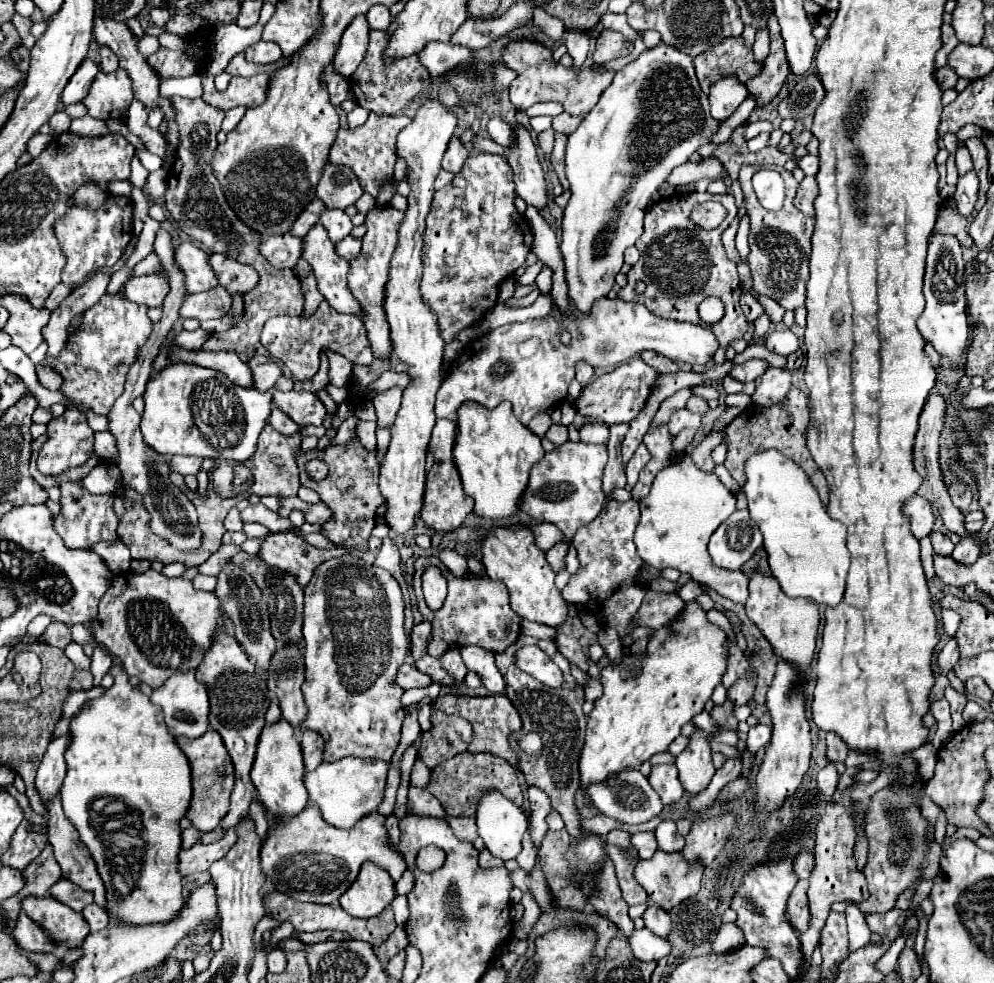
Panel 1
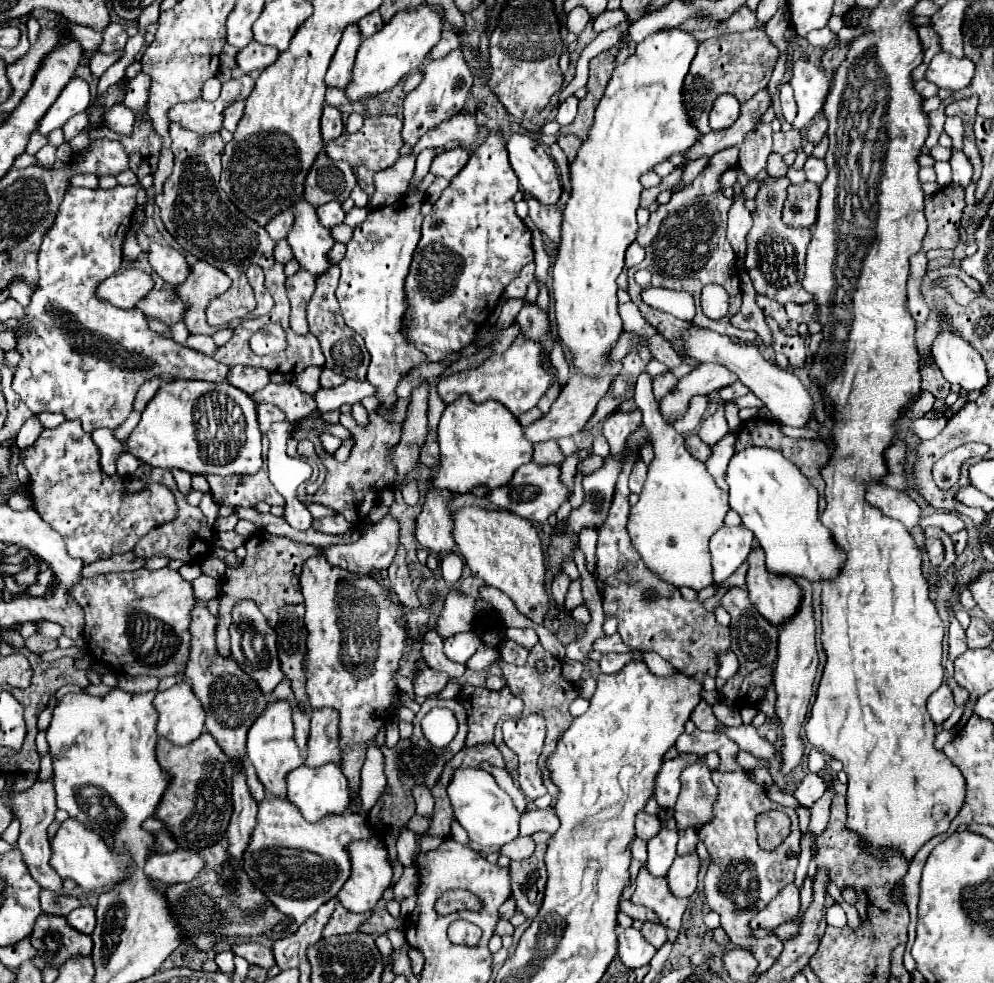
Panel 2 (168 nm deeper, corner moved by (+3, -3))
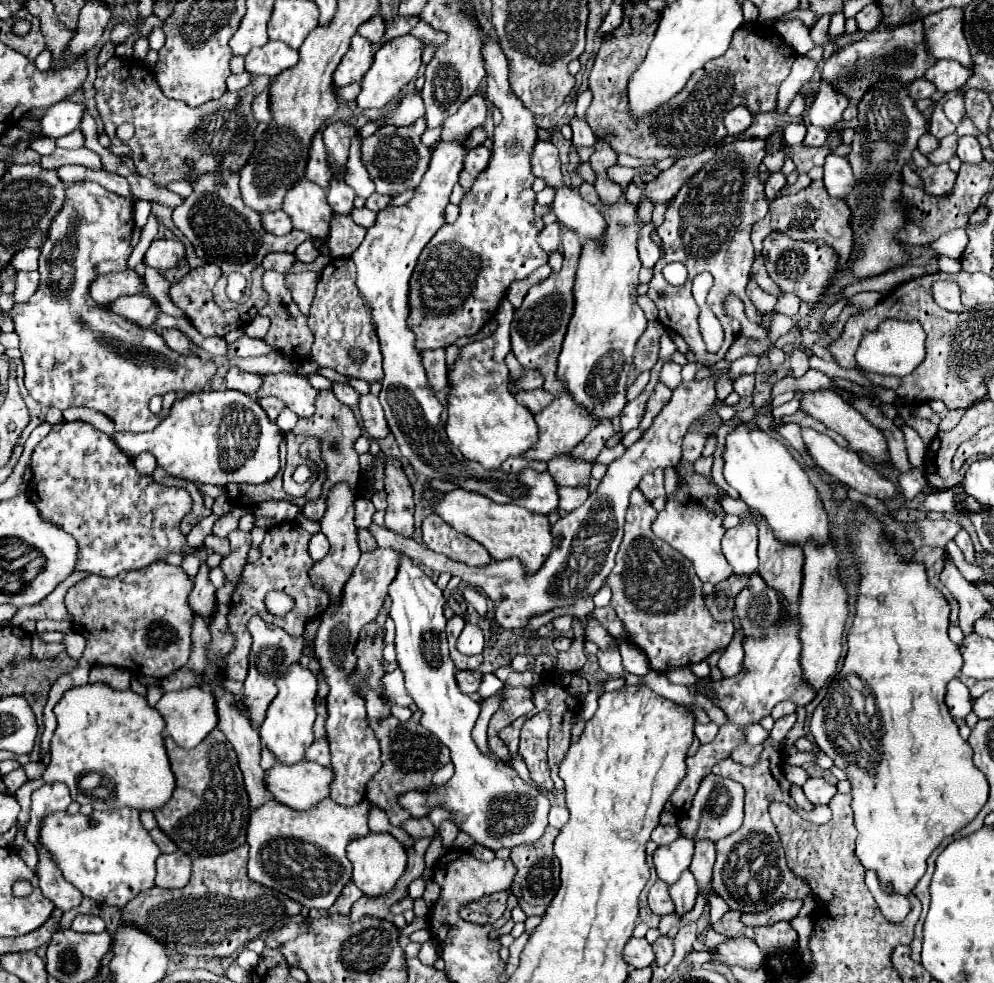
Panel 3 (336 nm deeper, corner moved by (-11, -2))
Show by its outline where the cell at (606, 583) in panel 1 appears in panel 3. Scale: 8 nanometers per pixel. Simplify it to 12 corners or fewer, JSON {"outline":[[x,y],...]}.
{"outline":[[660,383],[646,403],[640,429],[670,401],[672,391]]}

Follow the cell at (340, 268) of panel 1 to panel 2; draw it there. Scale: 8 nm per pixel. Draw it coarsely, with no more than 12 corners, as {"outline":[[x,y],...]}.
{"outline":[[304,198],[290,210],[286,236],[300,266],[320,276],[334,246],[316,208]]}

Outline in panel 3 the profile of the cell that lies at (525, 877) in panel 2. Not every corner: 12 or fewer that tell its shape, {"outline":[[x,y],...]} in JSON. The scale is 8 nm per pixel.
{"outline":[[558,829],[512,849],[514,891],[526,915],[544,917],[560,887]]}

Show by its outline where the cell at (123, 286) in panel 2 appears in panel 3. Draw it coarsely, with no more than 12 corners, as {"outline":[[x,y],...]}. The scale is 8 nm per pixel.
{"outline":[[136,271],[100,275],[90,285],[96,303],[114,303],[146,289]]}

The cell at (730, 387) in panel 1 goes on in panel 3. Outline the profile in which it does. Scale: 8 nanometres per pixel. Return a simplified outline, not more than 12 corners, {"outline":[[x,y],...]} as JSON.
{"outline":[[742,375],[734,381],[740,397],[754,393],[754,375]]}

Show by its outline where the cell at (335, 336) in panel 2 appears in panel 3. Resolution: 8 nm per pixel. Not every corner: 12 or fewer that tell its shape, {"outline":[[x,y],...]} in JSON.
{"outline":[[352,259],[320,273],[308,327],[320,367],[368,383],[382,355]]}

